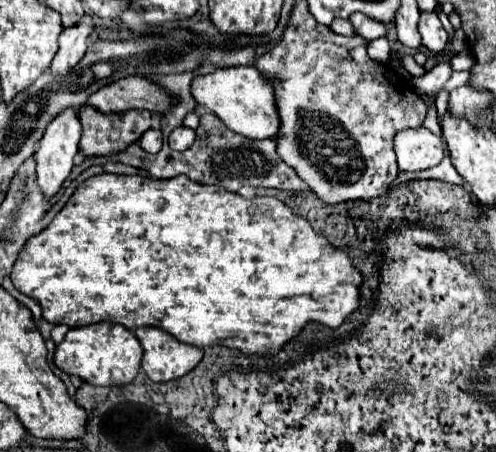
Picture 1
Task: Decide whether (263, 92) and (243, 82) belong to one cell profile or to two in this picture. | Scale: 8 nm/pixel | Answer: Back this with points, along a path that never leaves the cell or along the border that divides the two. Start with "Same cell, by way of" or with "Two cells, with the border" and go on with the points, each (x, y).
Same cell, by way of (252, 92)

